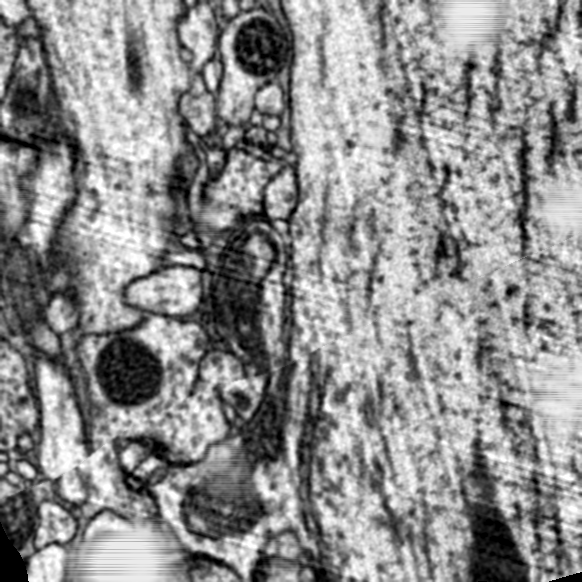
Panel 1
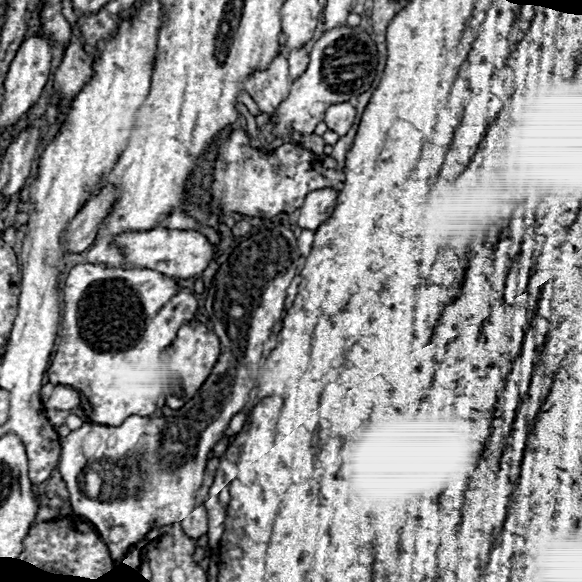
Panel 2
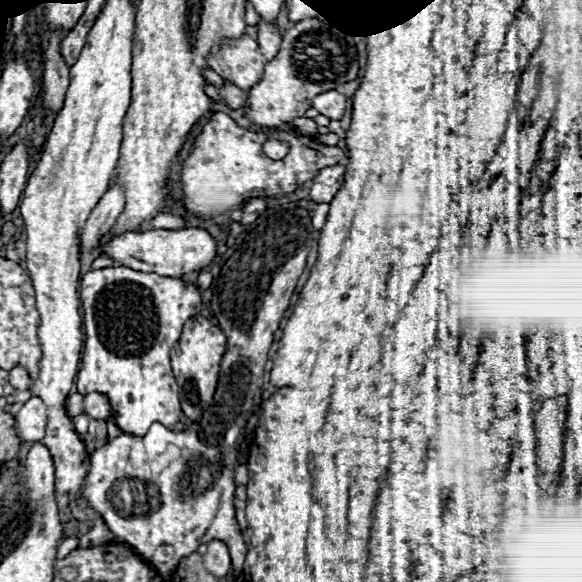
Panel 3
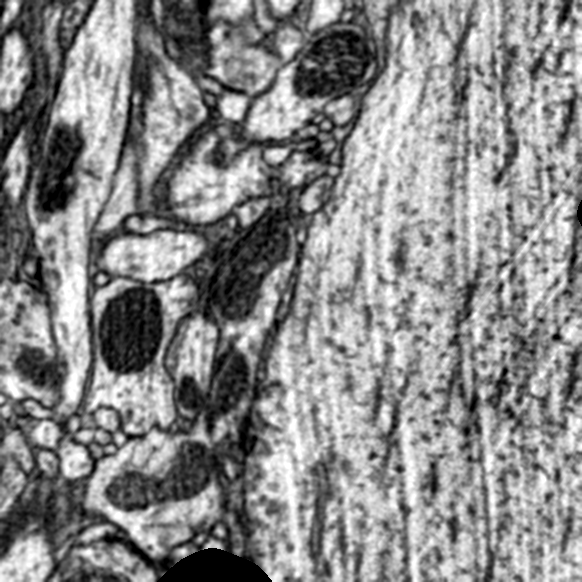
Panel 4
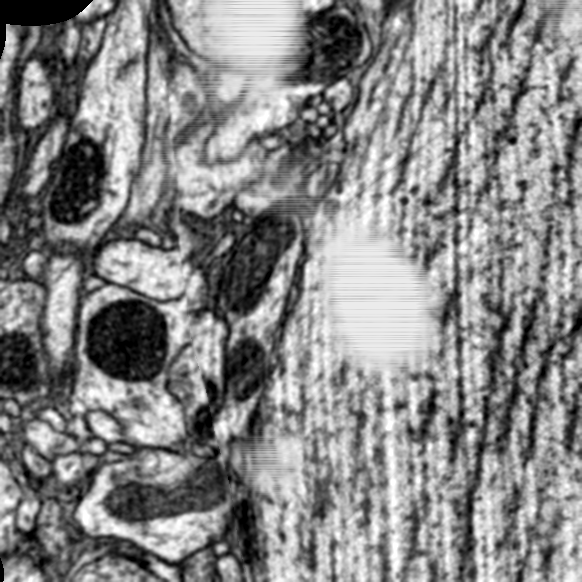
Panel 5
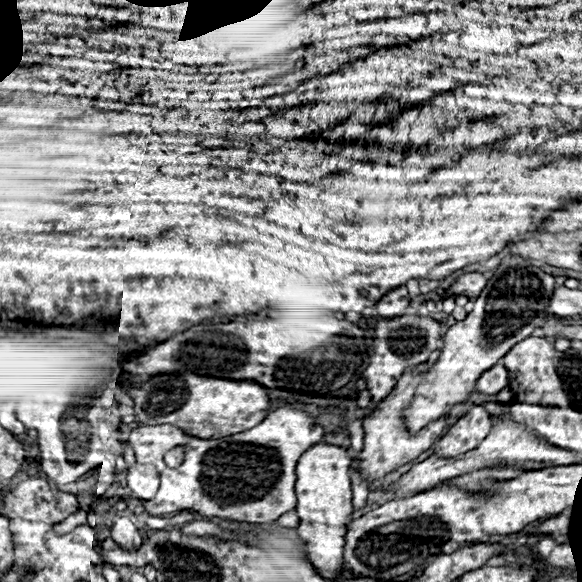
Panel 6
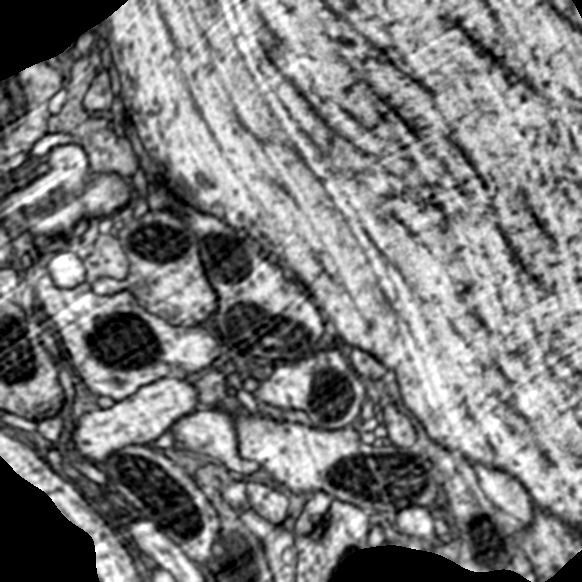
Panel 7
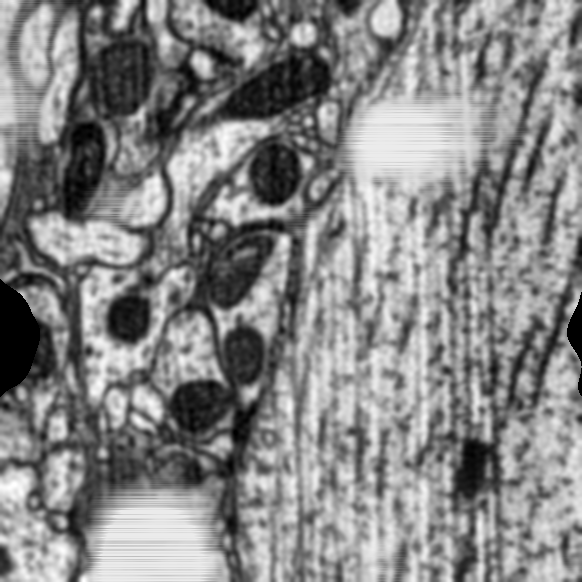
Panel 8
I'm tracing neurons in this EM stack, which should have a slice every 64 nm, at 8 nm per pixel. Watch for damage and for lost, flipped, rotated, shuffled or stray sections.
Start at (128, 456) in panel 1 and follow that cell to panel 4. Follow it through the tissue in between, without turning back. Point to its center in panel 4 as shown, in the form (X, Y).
(107, 419)

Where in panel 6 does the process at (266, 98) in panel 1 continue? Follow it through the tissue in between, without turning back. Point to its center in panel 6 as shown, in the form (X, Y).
(472, 282)

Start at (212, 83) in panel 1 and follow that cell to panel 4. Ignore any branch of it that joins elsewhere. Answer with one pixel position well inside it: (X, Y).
(290, 39)

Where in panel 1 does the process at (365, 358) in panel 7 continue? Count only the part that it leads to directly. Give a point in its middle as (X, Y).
(282, 195)

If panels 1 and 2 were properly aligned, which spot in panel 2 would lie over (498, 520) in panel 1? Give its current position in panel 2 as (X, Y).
(401, 570)

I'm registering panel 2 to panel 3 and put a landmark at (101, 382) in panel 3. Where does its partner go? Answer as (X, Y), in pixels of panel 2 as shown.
(75, 377)

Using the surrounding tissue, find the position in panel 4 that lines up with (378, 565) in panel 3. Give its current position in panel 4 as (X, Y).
(397, 551)

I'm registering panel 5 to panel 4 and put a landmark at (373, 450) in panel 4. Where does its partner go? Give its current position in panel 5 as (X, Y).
(362, 448)

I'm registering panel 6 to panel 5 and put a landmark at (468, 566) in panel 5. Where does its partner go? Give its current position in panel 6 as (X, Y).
(21, 93)

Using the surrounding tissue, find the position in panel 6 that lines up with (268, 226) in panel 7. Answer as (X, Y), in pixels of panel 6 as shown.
(226, 290)

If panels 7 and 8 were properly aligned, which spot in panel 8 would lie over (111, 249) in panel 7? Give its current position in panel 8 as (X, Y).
(159, 414)

